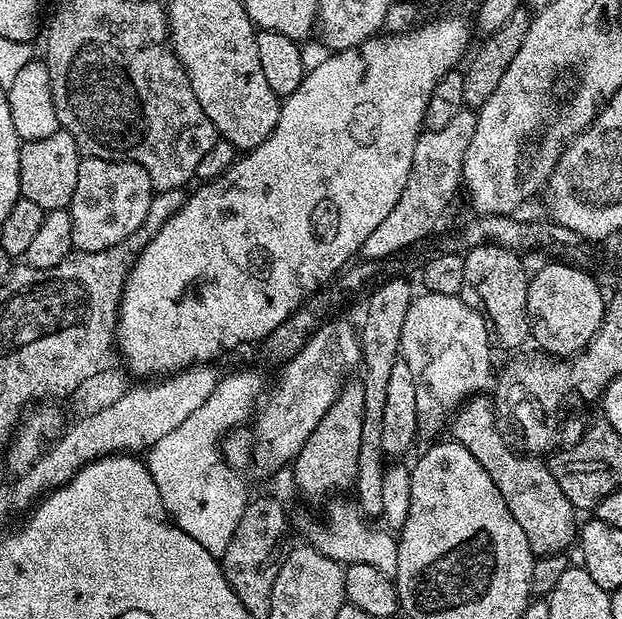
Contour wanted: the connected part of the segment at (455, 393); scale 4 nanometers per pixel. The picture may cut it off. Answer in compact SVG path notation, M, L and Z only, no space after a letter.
M427 291L414 295L411 306L407 310L407 318L403 322L401 356L407 362L415 382L417 431L422 437L433 436L444 428L446 431L457 409L466 400L484 393L489 379L491 384L495 376L495 368L493 372L493 356L489 353L489 348L491 349L489 330L490 327L485 319L475 310L471 310L471 306L467 306L467 302L463 302L460 295L448 296Z

